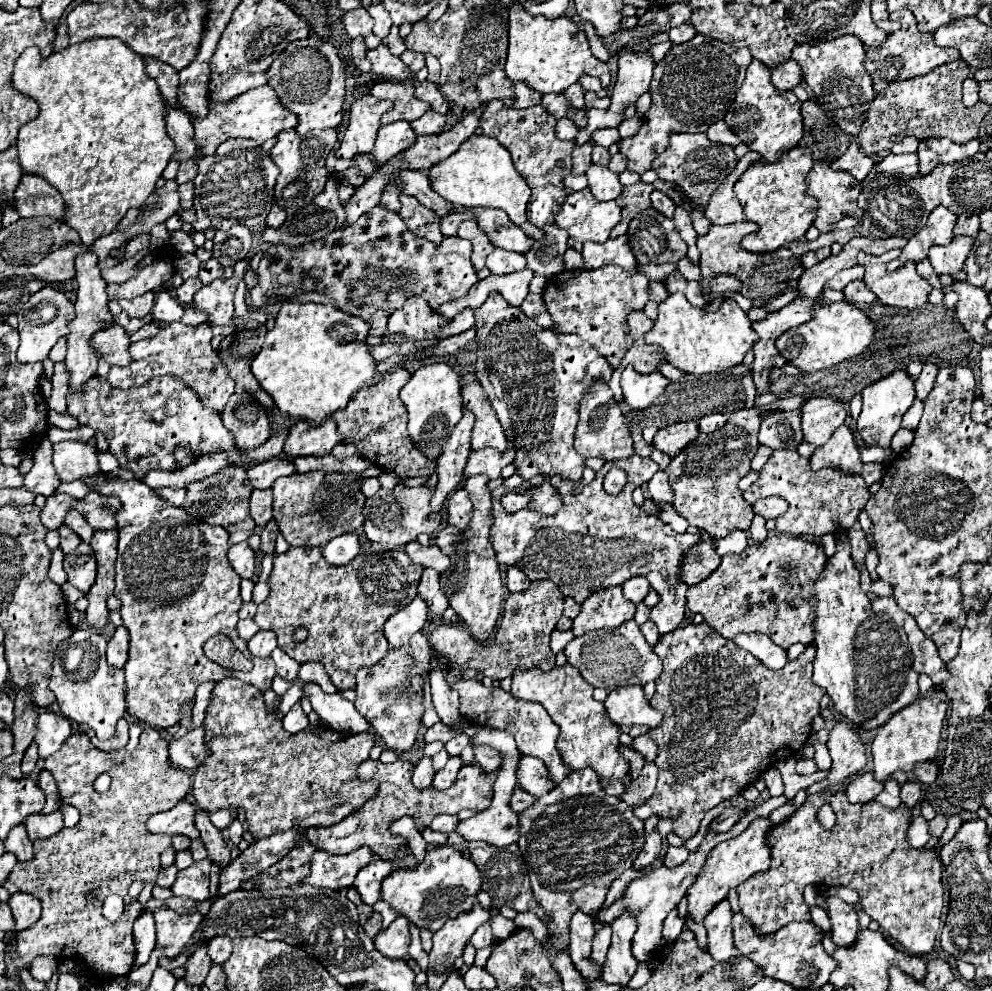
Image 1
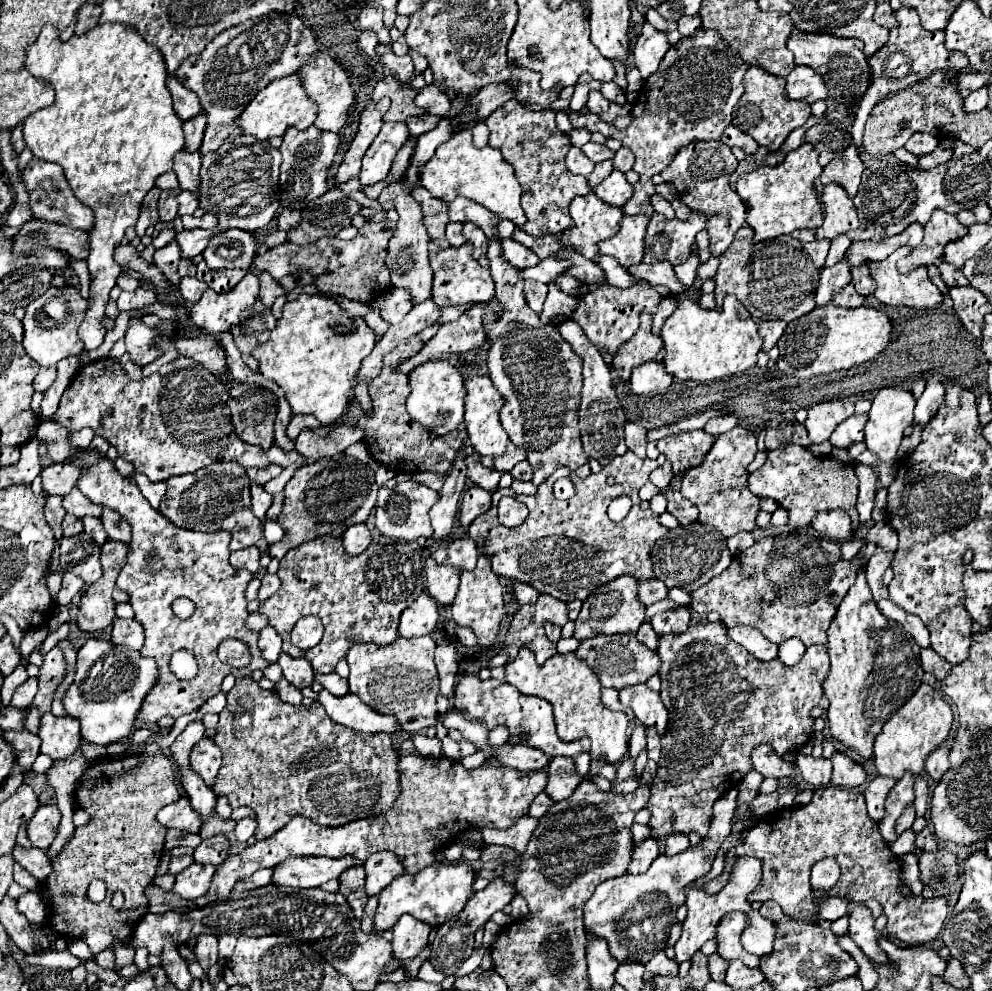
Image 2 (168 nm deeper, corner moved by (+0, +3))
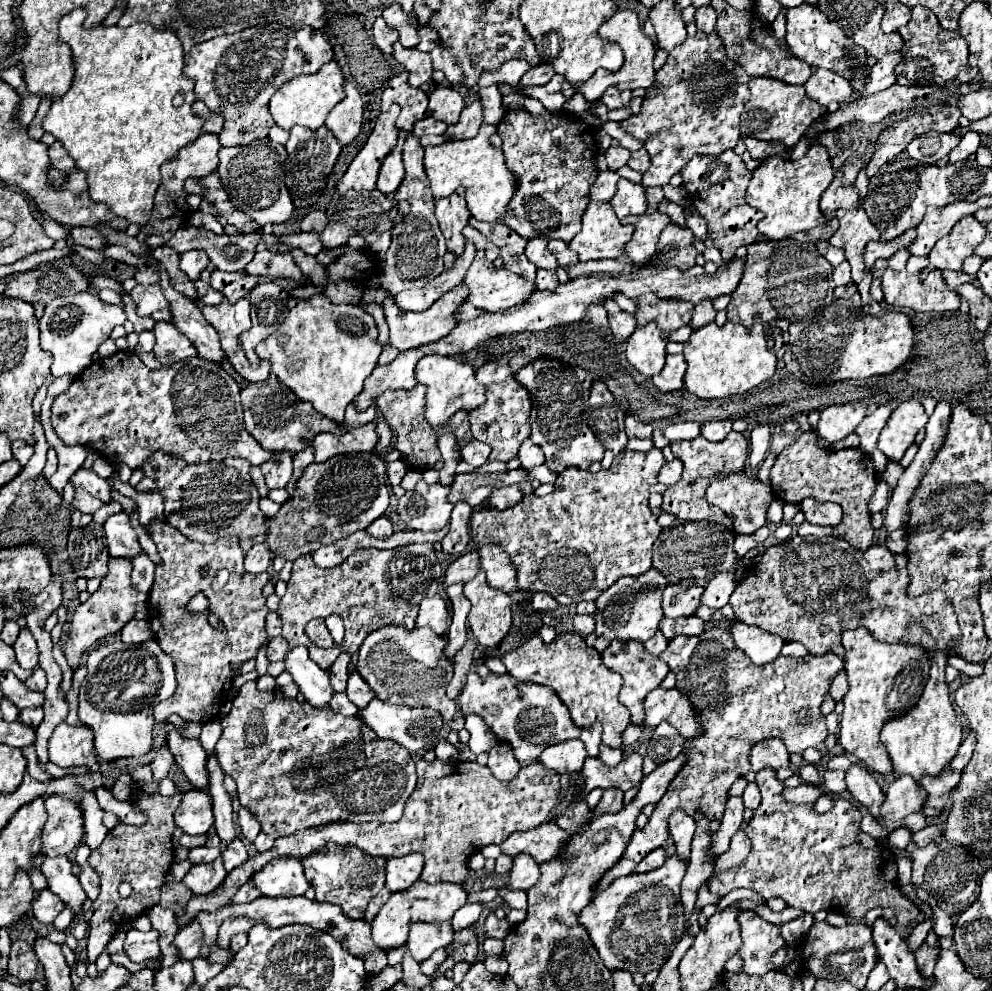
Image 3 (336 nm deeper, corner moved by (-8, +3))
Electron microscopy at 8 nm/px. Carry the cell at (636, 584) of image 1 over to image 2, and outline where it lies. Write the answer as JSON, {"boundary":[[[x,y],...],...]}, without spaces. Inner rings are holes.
{"boundary":[[[657,578],[639,580],[637,582],[637,590],[639,590],[641,604],[645,604],[645,606],[649,606],[649,604],[653,604],[657,600],[663,600],[667,596],[667,586]]]}

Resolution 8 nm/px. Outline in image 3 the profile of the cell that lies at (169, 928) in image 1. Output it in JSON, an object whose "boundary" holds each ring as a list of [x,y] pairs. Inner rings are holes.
{"boundary":[[[129,930],[125,938],[125,954],[131,958],[131,962],[143,962],[149,958],[155,958],[159,950],[159,936],[155,930],[149,932],[139,932],[139,930]]]}

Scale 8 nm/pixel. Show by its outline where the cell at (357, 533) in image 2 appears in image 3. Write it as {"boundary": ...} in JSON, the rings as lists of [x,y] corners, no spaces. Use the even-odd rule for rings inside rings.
{"boundary":[[[381,516],[379,520],[375,520],[373,524],[369,524],[367,532],[373,536],[373,538],[389,538],[393,534],[393,524],[389,518]]]}

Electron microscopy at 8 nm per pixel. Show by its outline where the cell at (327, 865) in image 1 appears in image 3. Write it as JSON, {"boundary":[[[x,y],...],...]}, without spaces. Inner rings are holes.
{"boundary":[[[279,858],[269,862],[257,876],[253,884],[263,896],[301,896],[311,886],[303,874],[303,864],[299,858]]]}

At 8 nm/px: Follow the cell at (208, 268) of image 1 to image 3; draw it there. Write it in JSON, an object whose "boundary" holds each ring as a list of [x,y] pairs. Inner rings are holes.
{"boundary":[[[215,270],[211,274],[211,286],[219,290],[227,300],[237,302],[245,298],[255,286],[259,278],[257,276],[245,276],[245,272],[221,272]]]}

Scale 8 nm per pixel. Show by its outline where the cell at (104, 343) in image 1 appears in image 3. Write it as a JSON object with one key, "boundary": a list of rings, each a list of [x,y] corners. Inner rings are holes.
{"boundary":[[[157,322],[153,332],[157,336],[153,352],[163,366],[197,356],[197,350],[189,342],[189,338],[183,332],[179,332],[171,322]]]}

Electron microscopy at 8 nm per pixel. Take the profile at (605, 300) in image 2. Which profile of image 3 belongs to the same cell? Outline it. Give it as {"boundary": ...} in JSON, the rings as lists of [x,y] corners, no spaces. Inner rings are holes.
{"boundary":[[[645,294],[637,298],[639,310],[635,314],[637,326],[645,326],[655,322],[657,328],[673,332],[691,322],[691,314],[695,304],[685,300],[661,300],[653,294]]]}

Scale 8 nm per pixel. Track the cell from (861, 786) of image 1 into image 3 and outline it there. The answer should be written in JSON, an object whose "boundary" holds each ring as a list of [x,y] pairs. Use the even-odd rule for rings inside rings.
{"boundary":[[[899,776],[885,794],[881,816],[885,820],[901,820],[913,812],[921,812],[927,800],[927,792],[911,776]]]}

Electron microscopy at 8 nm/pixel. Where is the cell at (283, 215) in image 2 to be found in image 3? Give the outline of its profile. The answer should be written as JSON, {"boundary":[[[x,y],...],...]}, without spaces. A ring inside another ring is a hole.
{"boundary":[[[311,212],[301,222],[301,232],[323,232],[329,224],[329,218],[325,212]]]}

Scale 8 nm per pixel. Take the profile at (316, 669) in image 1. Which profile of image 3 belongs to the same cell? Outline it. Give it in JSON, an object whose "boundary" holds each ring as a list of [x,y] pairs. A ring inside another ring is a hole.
{"boundary":[[[353,672],[347,682],[347,696],[357,708],[365,708],[365,704],[375,698],[375,692],[369,688],[369,684],[365,684],[365,680],[357,672]]]}

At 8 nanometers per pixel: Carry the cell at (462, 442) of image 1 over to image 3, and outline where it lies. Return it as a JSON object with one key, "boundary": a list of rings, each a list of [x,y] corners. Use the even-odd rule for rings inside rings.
{"boundary":[[[457,502],[451,512],[451,530],[443,538],[441,548],[447,554],[461,556],[469,544],[469,518],[473,514],[473,508],[467,502]]]}

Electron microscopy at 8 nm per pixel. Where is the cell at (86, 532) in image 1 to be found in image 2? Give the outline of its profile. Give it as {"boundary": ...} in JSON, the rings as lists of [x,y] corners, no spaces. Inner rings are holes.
{"boundary":[[[85,516],[85,518],[81,518],[81,522],[83,522],[83,530],[85,530],[89,536],[93,536],[93,540],[95,540],[99,546],[107,540],[107,532],[105,532],[105,528],[103,528],[103,524],[101,524],[99,518]]]}

